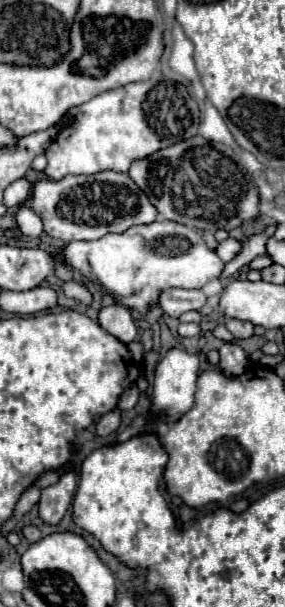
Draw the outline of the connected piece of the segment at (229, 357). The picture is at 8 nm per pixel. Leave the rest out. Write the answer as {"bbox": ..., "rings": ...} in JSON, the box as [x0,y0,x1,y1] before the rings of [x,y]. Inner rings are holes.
{"bbox":[219,343,249,375],"rings":[[[225,343],[225,345],[221,345],[219,355],[221,355],[219,369],[221,369],[225,375],[241,375],[241,373],[245,371],[245,367],[249,365],[247,353],[245,353],[239,345]]]}

